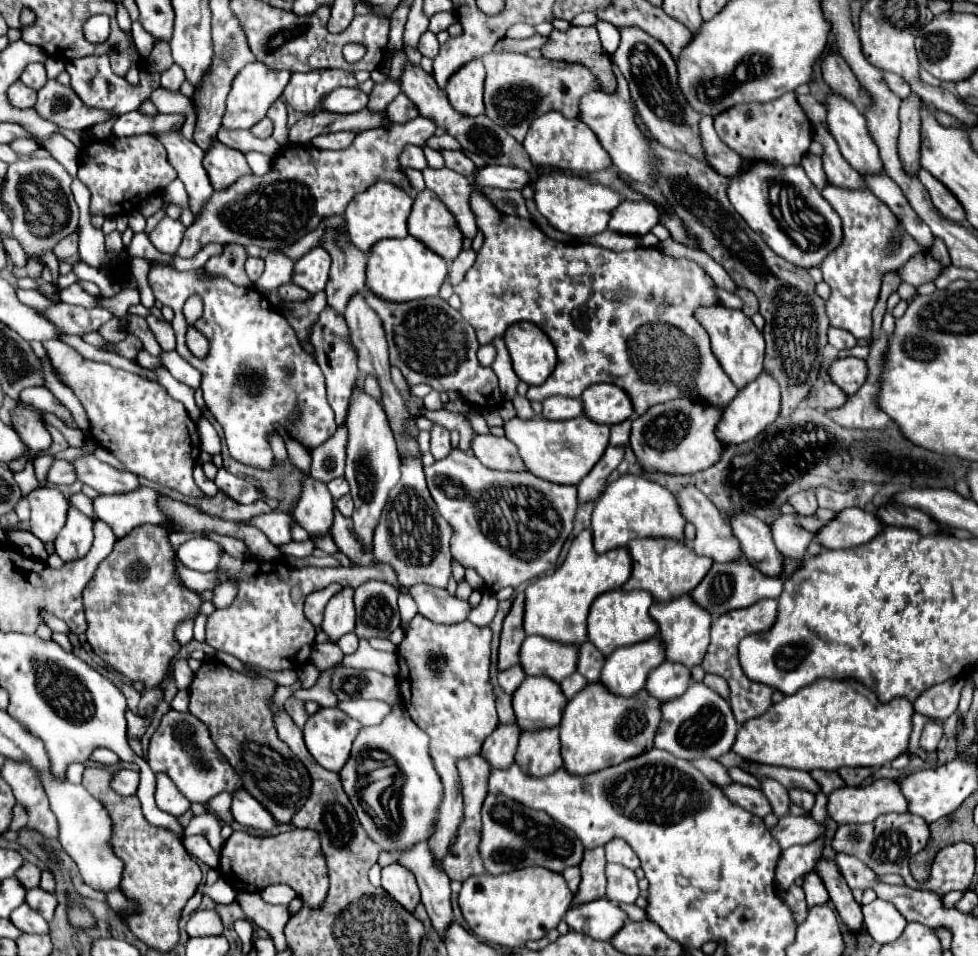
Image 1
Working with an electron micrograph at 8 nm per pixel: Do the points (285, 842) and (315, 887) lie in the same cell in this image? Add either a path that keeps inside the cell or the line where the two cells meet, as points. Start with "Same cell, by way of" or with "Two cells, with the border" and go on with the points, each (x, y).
Same cell, by way of (313, 883)

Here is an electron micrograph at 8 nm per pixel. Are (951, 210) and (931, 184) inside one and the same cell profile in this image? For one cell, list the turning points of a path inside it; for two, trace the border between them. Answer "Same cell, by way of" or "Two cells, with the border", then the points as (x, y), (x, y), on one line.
Same cell, by way of (944, 197)

